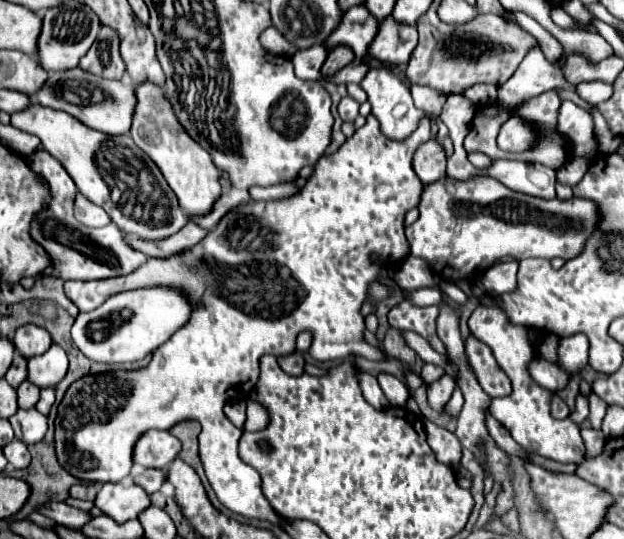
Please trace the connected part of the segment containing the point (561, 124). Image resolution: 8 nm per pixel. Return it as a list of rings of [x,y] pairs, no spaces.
[[[563,100],[559,106],[559,118],[557,118],[559,132],[567,134],[571,138],[573,156],[583,156],[591,160],[595,156],[593,146],[593,118],[587,110],[573,104],[571,100]]]

